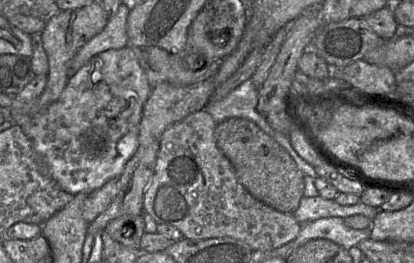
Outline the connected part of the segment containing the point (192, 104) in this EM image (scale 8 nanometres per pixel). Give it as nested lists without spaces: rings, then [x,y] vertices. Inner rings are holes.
[[[214,75],[190,86],[159,83],[152,87],[146,100],[139,125],[138,147],[127,162],[119,178],[119,191],[111,205],[94,221],[89,223],[90,233],[105,231],[107,226],[124,215],[144,214],[144,193],[153,177],[160,140],[164,131],[188,115],[203,110],[216,88]]]

